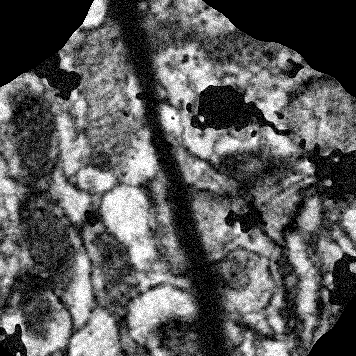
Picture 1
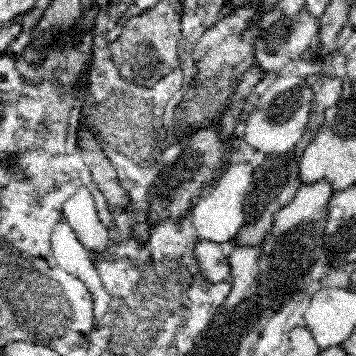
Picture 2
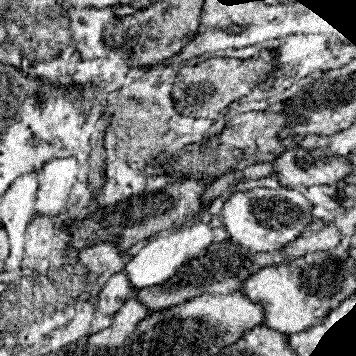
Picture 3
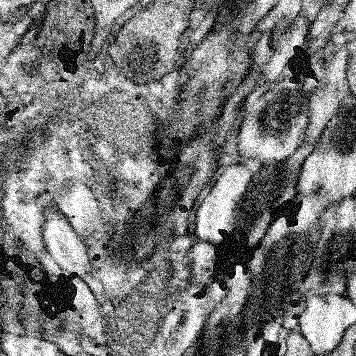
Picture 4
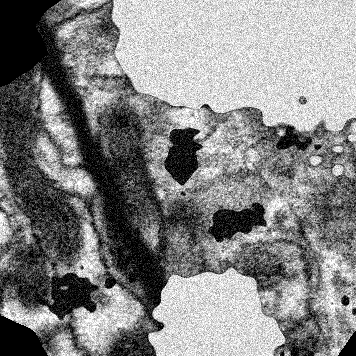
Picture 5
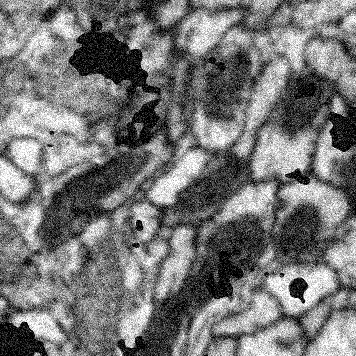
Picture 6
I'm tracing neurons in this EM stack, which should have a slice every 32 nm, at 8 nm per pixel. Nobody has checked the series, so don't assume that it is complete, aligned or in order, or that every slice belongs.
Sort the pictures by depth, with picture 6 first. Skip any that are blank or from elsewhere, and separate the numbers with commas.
6, 5, 4, 3, 2, 1

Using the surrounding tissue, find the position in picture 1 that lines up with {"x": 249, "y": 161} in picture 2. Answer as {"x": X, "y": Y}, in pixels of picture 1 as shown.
{"x": 146, "y": 271}

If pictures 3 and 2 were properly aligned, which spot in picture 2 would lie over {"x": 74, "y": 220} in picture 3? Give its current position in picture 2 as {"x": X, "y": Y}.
{"x": 120, "y": 231}

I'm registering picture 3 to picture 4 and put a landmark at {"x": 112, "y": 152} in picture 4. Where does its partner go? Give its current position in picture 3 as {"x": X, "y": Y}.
{"x": 112, "y": 146}

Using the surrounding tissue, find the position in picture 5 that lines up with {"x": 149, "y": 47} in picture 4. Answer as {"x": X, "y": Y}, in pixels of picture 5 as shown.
{"x": 264, "y": 279}

